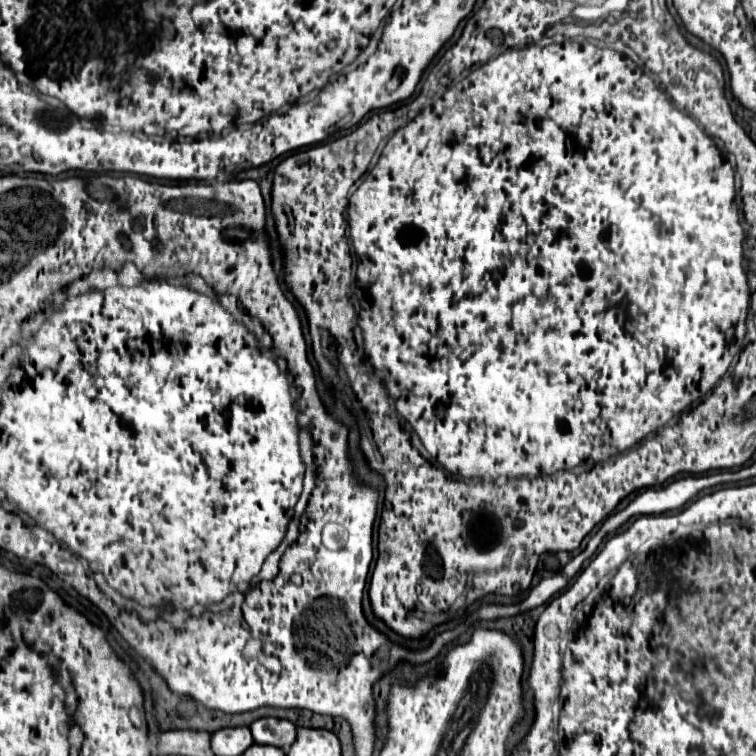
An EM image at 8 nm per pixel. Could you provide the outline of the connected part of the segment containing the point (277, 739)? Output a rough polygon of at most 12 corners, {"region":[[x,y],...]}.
{"region":[[280,718],[250,724],[256,744],[286,752],[296,736],[296,724]]}

